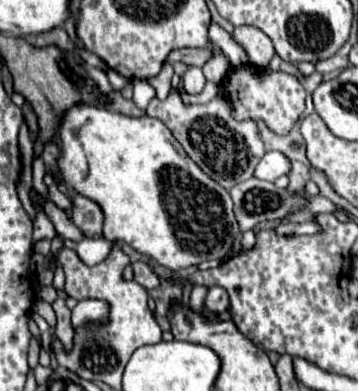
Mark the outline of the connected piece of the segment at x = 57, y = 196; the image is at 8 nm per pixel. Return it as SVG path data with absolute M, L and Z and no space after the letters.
M45 177L45 183L47 183L47 189L49 189L49 199L63 211L69 211L71 209L71 201L67 198L59 189L57 189L57 183L53 181L53 177Z

